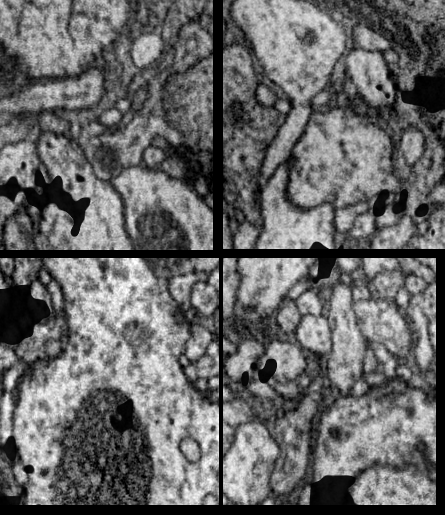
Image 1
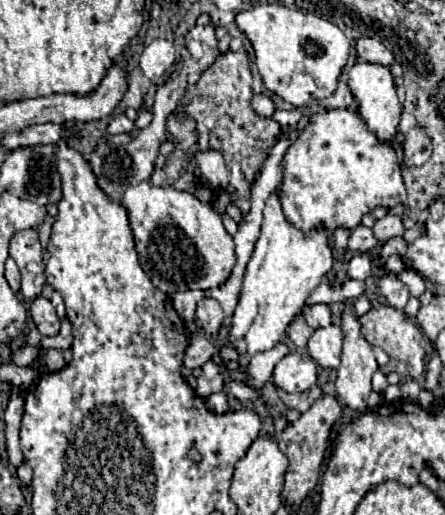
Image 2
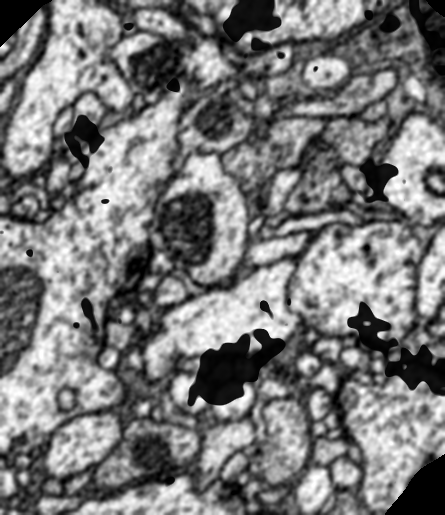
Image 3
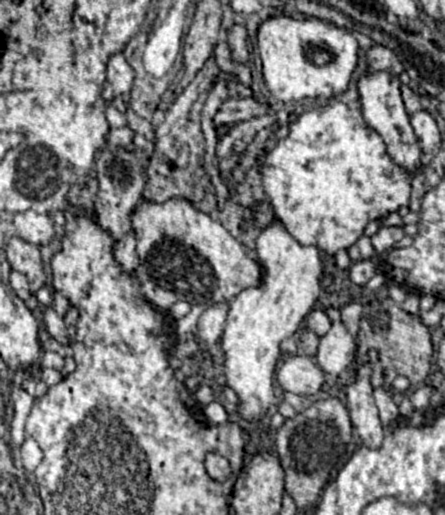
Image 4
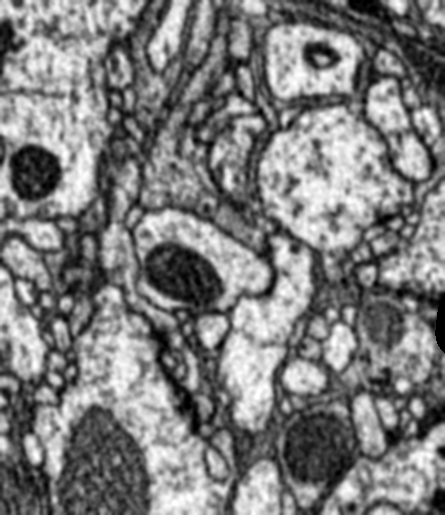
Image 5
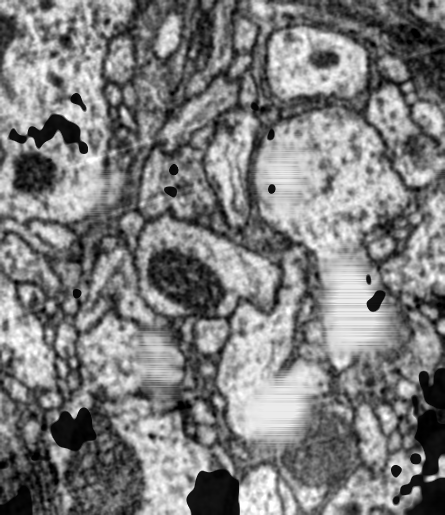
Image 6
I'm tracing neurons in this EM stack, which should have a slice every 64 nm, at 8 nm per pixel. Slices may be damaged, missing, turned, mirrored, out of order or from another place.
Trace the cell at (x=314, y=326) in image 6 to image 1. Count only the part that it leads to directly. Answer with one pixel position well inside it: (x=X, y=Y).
(x=310, y=302)

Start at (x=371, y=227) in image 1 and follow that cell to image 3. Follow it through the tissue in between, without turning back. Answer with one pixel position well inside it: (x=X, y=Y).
(x=328, y=351)

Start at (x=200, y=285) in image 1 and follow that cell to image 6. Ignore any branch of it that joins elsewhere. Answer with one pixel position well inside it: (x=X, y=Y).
(x=210, y=333)

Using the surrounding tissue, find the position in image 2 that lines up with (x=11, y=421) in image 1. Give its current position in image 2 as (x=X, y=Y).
(x=15, y=431)

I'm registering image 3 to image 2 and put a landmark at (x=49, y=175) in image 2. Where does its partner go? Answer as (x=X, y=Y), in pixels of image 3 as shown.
(x=162, y=75)

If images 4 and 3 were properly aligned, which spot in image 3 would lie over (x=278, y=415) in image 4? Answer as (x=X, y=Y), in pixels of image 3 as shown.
(x=147, y=407)

